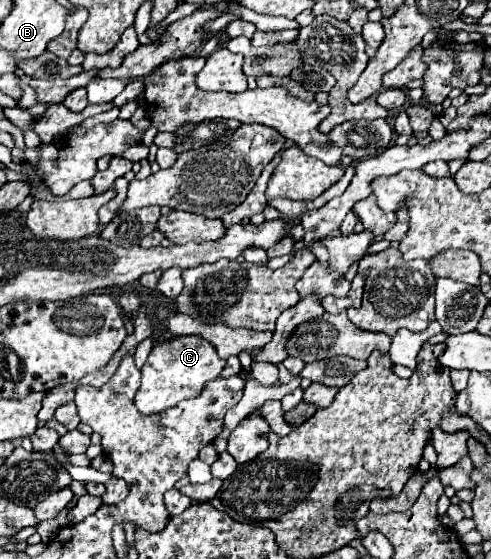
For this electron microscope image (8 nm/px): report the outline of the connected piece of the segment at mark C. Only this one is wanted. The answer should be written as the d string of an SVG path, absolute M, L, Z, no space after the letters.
M173 337L171 341L157 343L141 369L141 387L135 395L135 405L145 415L175 407L185 399L197 397L209 381L221 375L223 367L225 361L219 359L215 347L201 337Z

